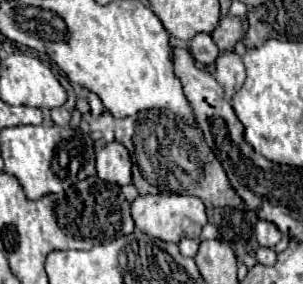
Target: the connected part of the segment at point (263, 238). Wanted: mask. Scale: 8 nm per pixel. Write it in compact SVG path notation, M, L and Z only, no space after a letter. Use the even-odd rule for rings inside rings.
M258 221L256 225L256 239L262 247L274 247L280 239L282 239L282 233L278 231L278 227L270 221Z

